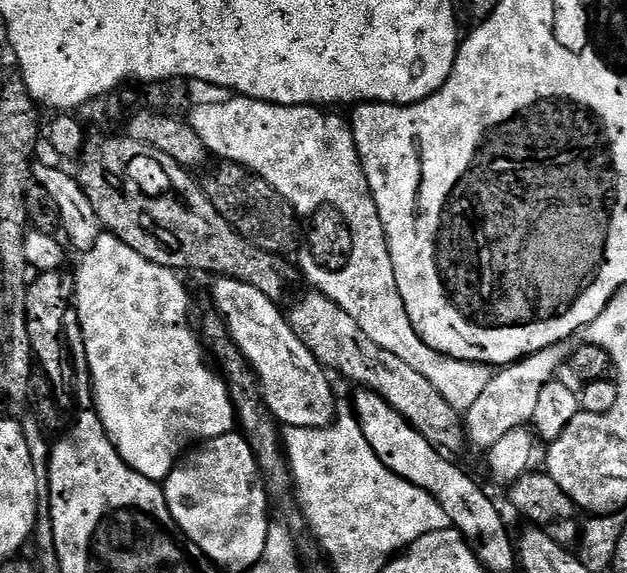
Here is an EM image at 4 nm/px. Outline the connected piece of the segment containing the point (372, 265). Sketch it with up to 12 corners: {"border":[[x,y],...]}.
{"border":[[235,95],[188,122],[295,213],[340,210],[352,258],[323,292],[448,403],[492,375],[432,350],[396,286],[349,123]]}

